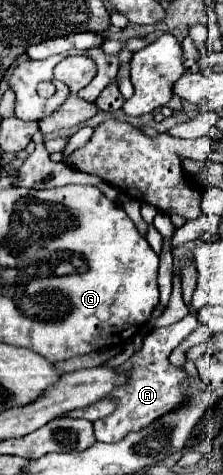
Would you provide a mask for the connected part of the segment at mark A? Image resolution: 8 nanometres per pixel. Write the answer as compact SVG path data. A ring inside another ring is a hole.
M188 313L182 321L170 325L170 327L160 327L150 331L150 335L144 339L144 345L140 351L136 351L128 363L124 363L122 367L128 373L128 383L124 387L120 387L120 391L114 391L110 397L118 399L118 407L112 415L98 419L93 423L94 434L97 441L104 443L112 443L122 439L128 431L140 431L146 425L150 425L154 419L162 417L164 413L176 409L182 401L182 383L188 377L188 373L184 373L182 369L176 369L168 363L168 355L172 353L172 349L176 345L180 345L194 329L198 327L198 315L196 313Z

